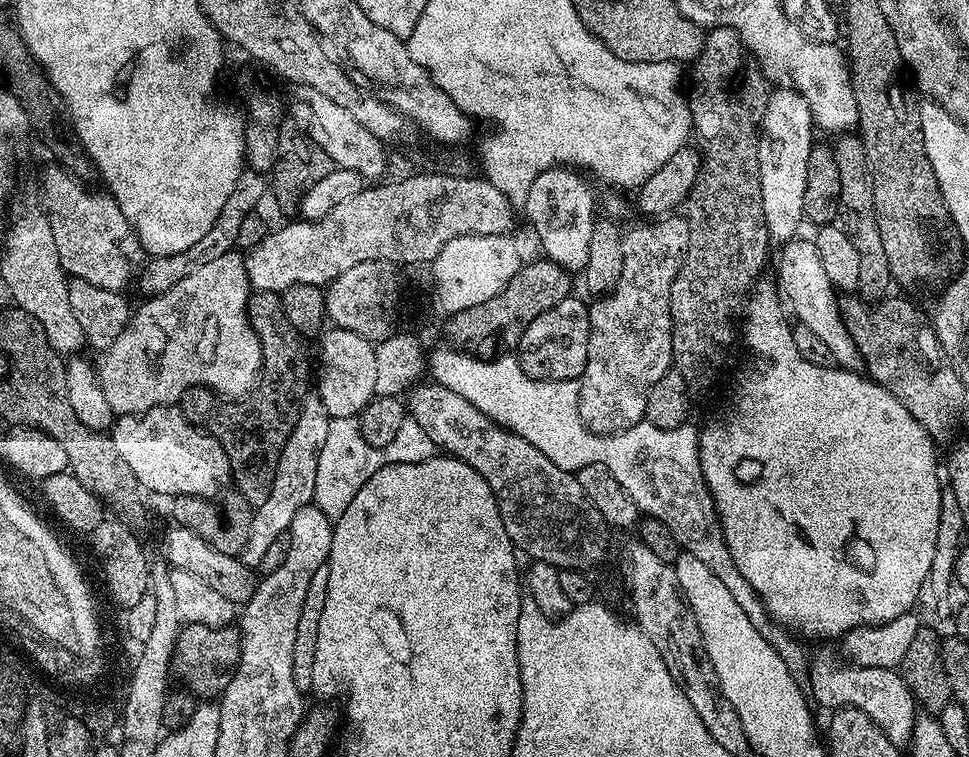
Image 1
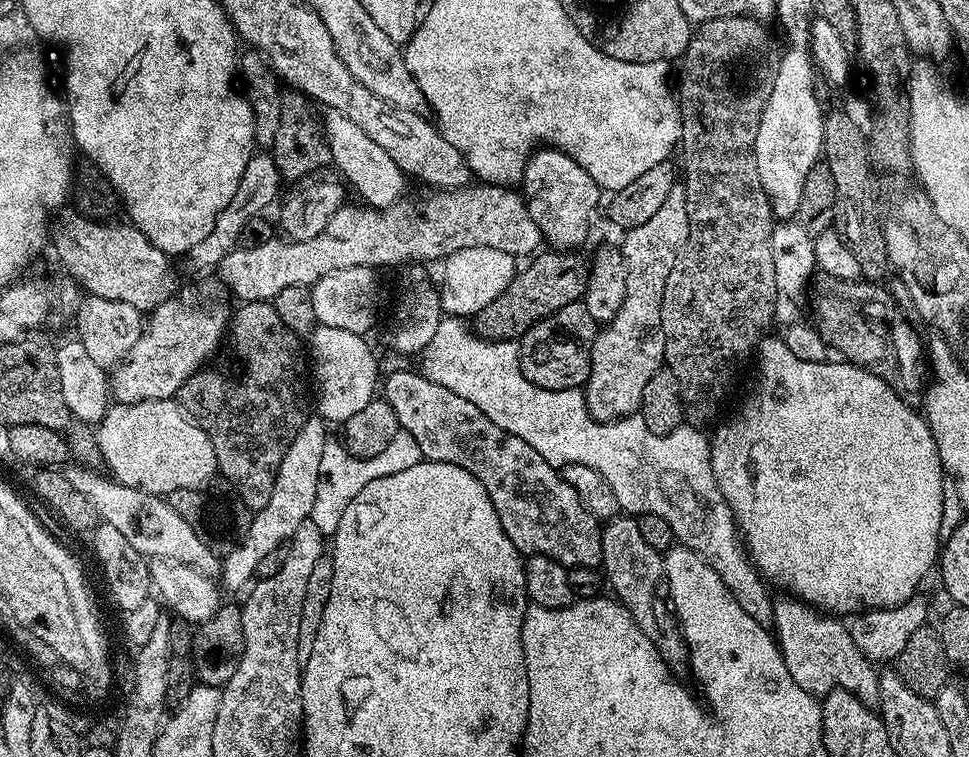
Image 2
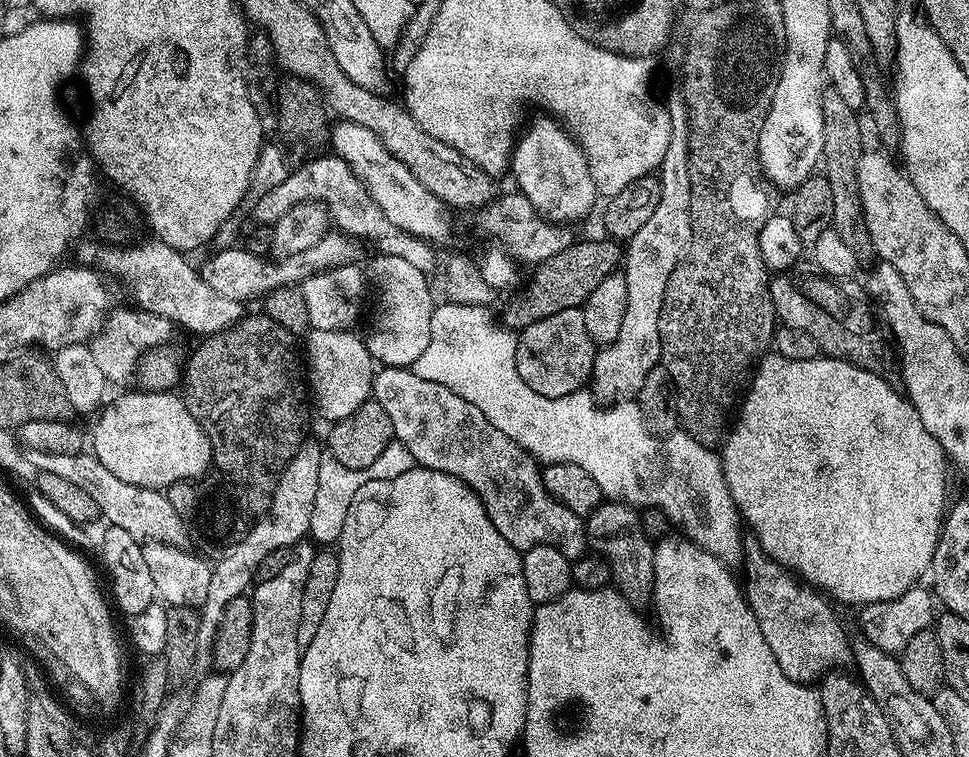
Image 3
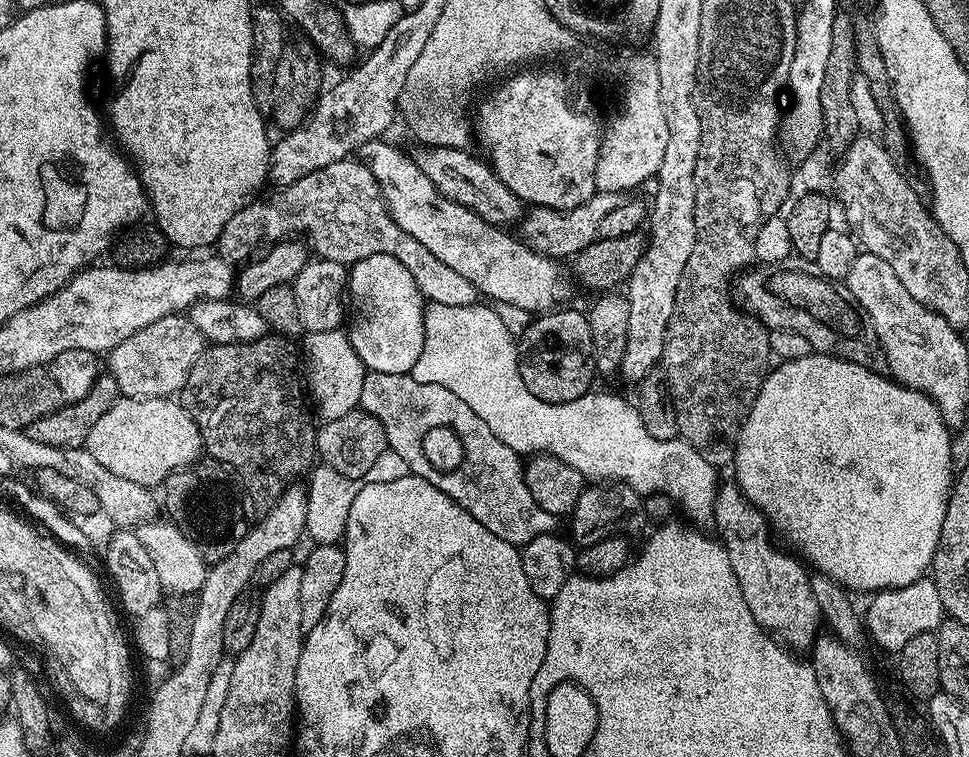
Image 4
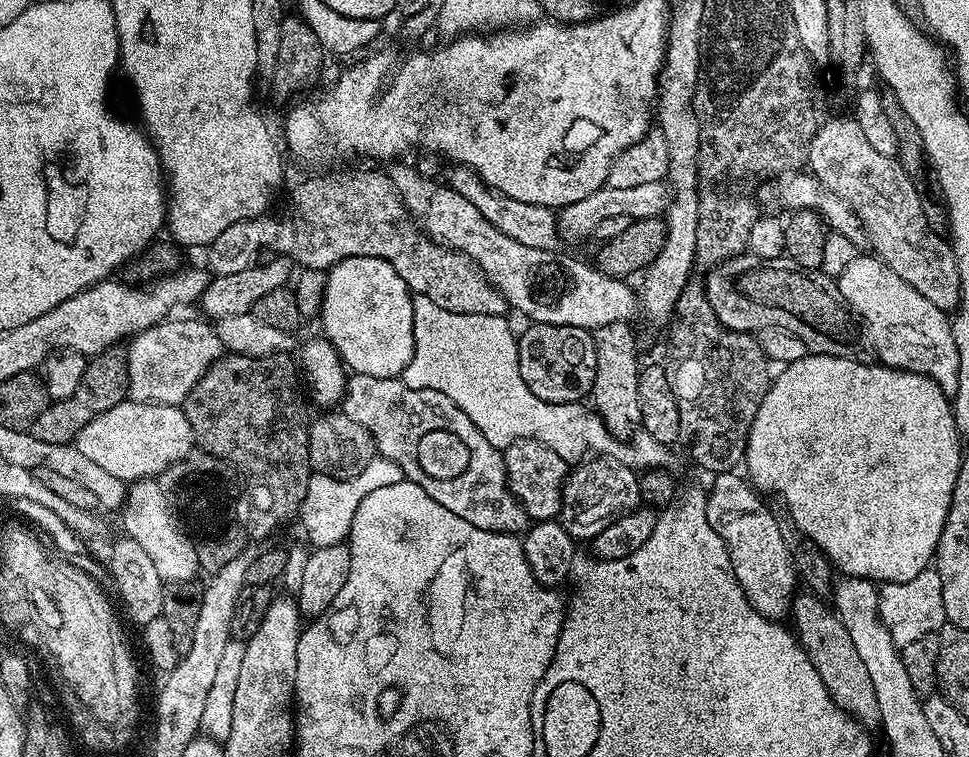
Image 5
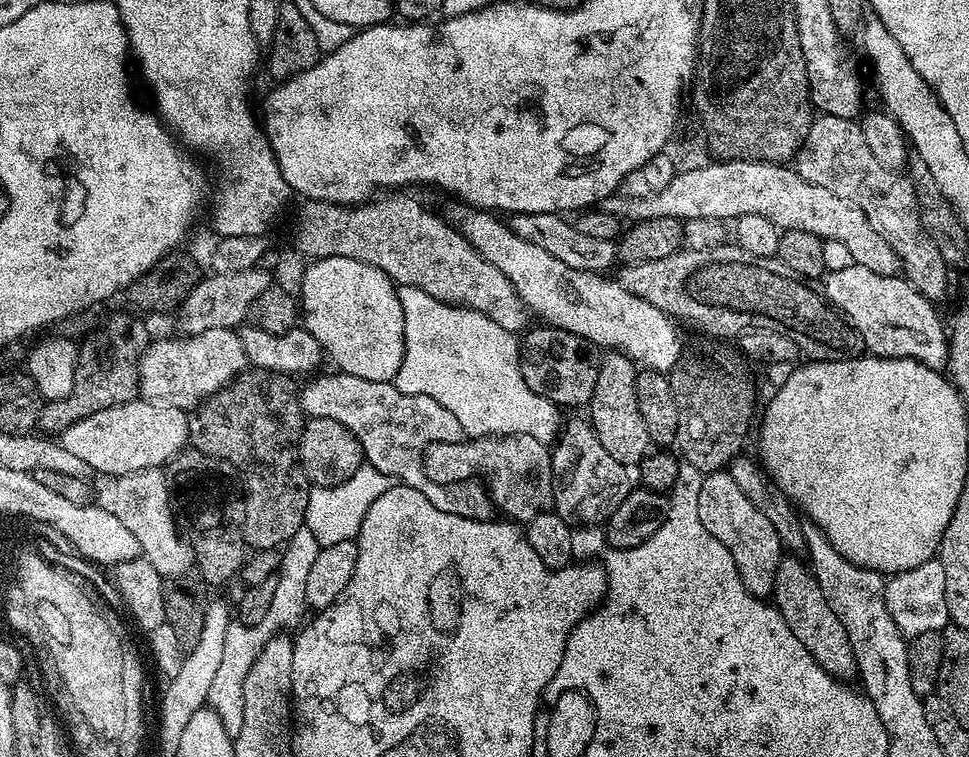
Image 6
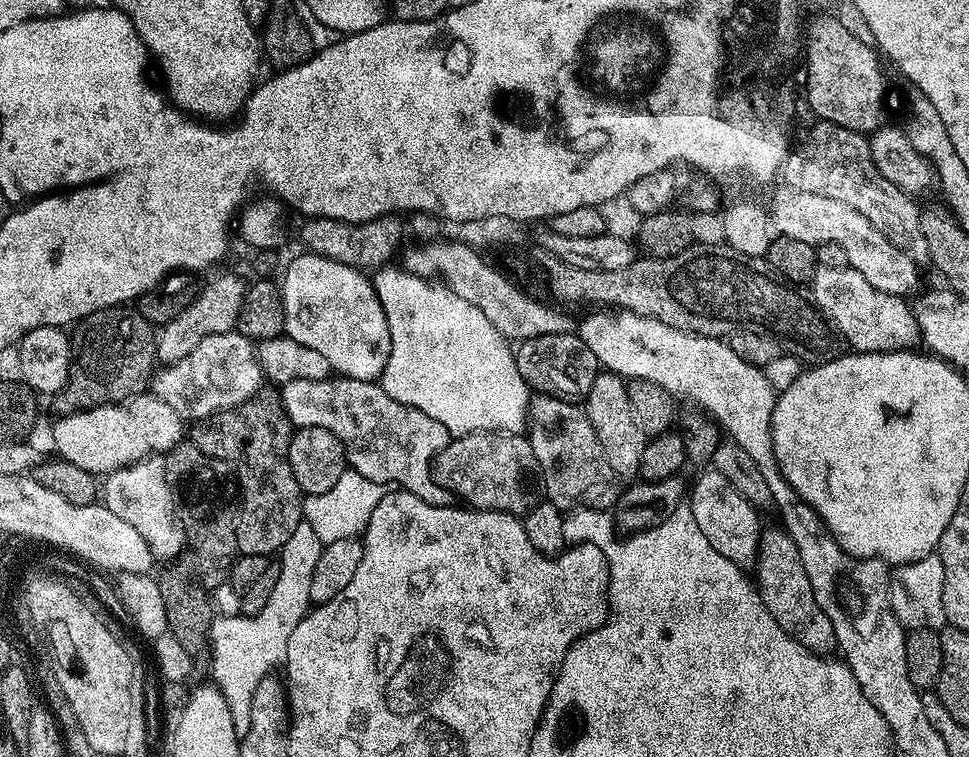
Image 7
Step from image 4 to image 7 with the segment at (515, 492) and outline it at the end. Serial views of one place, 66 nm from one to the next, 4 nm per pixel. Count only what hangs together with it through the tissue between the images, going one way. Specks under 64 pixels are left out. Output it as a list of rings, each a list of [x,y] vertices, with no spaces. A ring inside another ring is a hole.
[[[339,374],[327,380],[298,378],[298,382],[286,382],[278,395],[293,429],[325,428],[342,442],[347,467],[355,475],[378,486],[395,486],[431,504],[453,503],[452,493],[432,480],[430,461],[448,445],[450,434],[430,414],[394,402],[379,383]]]

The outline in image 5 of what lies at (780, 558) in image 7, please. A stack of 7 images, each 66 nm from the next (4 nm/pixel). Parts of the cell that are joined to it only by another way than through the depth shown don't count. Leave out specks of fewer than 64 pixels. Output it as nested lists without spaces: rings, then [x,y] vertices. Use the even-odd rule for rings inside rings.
[[[815,594],[797,595],[793,599],[790,616],[791,619],[796,619],[794,635],[806,650],[810,662],[814,662],[816,675],[822,678],[822,686],[826,686],[827,692],[834,698],[835,707],[842,709],[847,716],[853,716],[859,724],[879,725],[880,711],[878,697],[874,695],[874,685],[858,654],[858,646],[854,646],[850,634],[846,634],[846,626],[842,626],[840,617]]]

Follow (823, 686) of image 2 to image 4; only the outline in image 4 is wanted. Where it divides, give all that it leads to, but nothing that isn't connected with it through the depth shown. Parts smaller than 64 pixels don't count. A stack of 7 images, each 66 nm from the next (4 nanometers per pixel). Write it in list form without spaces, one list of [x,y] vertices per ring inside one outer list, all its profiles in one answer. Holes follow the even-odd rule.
[[[735,482],[721,483],[717,487],[714,514],[714,528],[720,531],[719,539],[730,558],[730,566],[734,566],[734,578],[738,578],[750,614],[754,614],[764,631],[781,645],[792,650],[811,649],[822,617],[818,598],[814,598],[814,590],[810,590],[809,569],[791,551],[783,552],[772,541],[774,532],[767,518],[744,497]]]

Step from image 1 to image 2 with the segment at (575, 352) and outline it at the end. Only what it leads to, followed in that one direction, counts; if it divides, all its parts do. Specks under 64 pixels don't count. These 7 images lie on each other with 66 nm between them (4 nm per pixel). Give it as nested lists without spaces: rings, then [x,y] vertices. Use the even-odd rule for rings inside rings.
[[[582,302],[562,306],[562,310],[542,318],[528,333],[520,337],[518,343],[522,374],[536,388],[546,390],[583,389],[590,374],[592,344],[596,340],[597,331],[596,320],[590,318],[590,310],[586,310],[586,306]]]

